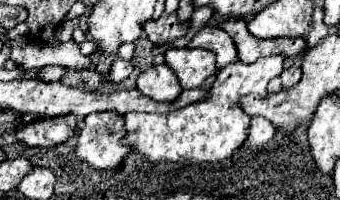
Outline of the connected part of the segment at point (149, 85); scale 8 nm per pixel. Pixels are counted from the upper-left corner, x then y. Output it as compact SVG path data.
M164 62L164 64L154 64L146 68L144 72L138 74L136 78L136 88L154 100L168 102L174 100L176 94L182 92L182 86L174 74L174 70Z

